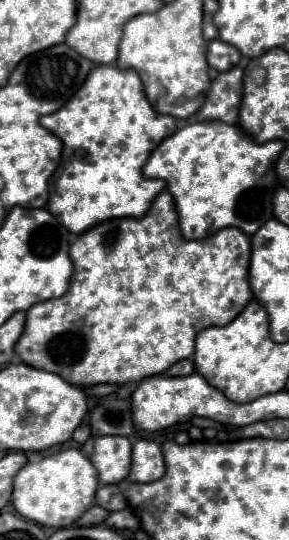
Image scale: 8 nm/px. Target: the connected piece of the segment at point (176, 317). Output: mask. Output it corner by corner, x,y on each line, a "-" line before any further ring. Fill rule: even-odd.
162,191
154,199
152,209
142,219
130,219
130,217
120,219
120,225
116,229
112,229
112,223
106,221
106,223
100,223
94,229
86,231
84,235
80,235
76,239
76,243
70,247
70,257
74,261
74,279
70,283
68,293
64,293
62,297
54,297
54,299
36,303
34,307
30,307
26,311
26,329
24,329
24,335
20,337
20,341
16,343
16,355
28,365
40,367
44,371
52,371
52,373
60,375
62,379
66,379
68,383
74,383
80,387
98,385
98,383
124,385
128,381
138,381
142,377
164,373
168,367
172,367
174,363
178,363
182,359
188,359
194,353
194,339
196,339
198,331
202,331
204,327
212,327
212,325
228,325
252,299
252,289
248,283
250,237
236,227
224,227
206,239
198,239
198,241
184,239
180,233
180,227
178,227
178,213
174,207
174,199
168,191

